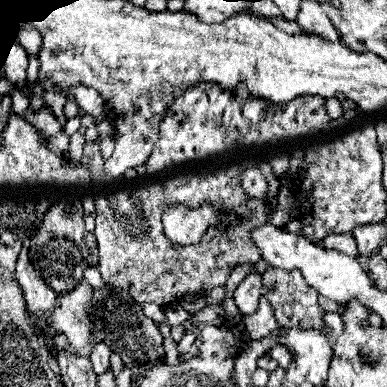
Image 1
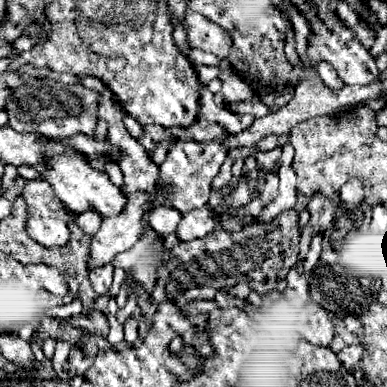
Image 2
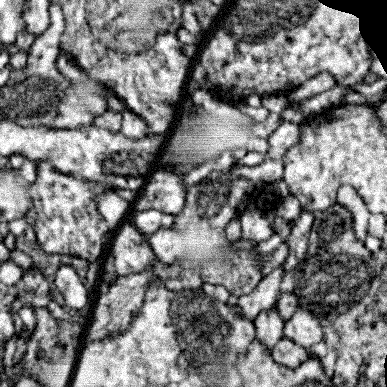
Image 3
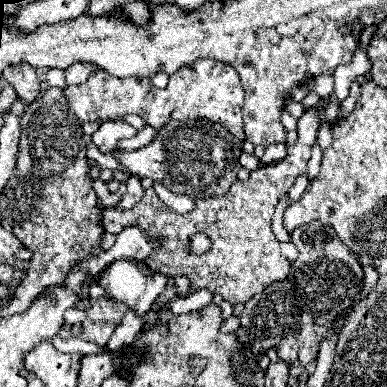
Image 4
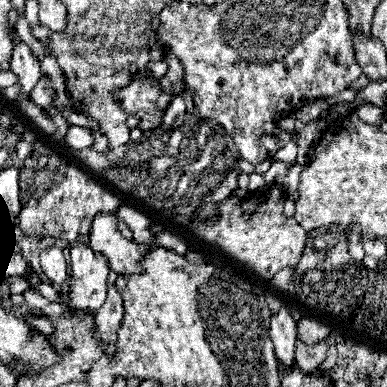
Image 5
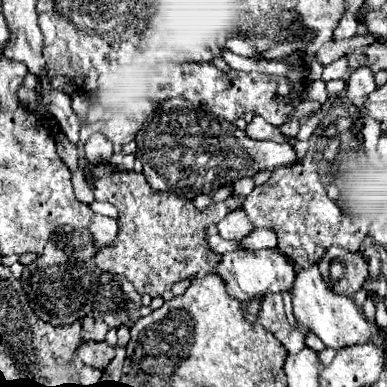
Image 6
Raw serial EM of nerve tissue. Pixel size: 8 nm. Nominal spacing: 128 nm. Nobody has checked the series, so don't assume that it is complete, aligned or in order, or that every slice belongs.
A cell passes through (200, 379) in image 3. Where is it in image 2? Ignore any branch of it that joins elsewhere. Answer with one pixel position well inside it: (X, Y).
(124, 374)

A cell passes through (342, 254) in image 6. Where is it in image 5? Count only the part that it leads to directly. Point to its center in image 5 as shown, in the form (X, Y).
(31, 248)

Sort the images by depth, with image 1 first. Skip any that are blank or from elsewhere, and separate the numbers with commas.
1, 4, 6, 5, 3, 2

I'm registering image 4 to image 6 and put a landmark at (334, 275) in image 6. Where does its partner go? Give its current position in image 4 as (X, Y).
(48, 272)

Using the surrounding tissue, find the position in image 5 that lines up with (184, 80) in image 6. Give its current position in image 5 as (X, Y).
(191, 97)

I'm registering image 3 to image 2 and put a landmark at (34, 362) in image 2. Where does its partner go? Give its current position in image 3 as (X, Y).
(32, 368)

